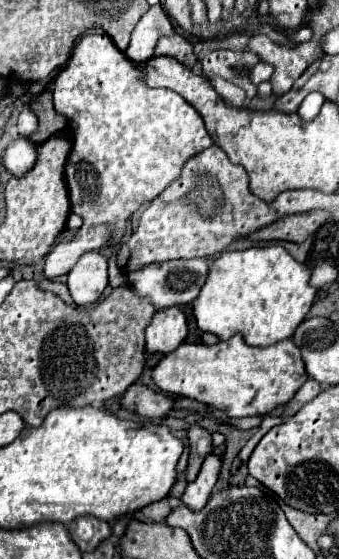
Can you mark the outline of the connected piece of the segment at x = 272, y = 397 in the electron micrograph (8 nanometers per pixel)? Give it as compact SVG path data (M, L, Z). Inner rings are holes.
M241 335L215 345L183 343L165 355L153 369L153 381L161 391L185 395L217 409L227 409L229 417L267 415L275 407L287 403L307 381L301 351L293 339L279 341L269 347L249 347Z

